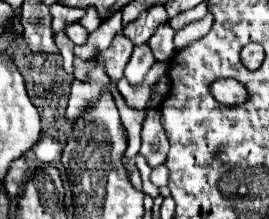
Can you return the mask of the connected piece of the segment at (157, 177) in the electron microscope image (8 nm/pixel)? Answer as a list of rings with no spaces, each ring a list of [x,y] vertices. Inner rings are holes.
[[[159,164],[157,168],[153,168],[153,172],[151,172],[151,182],[153,182],[155,186],[163,188],[163,186],[167,186],[167,180],[169,180],[169,170],[165,168],[165,164]]]

